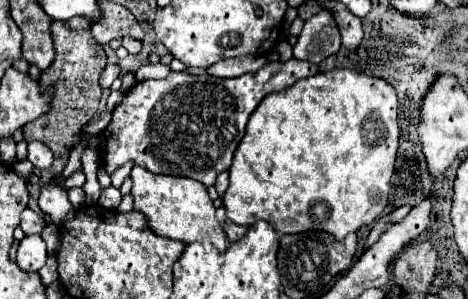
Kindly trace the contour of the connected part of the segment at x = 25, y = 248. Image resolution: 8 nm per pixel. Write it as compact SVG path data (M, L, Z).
M38 234L26 236L20 242L16 262L24 272L38 272L46 264L46 258L48 258L46 242Z

